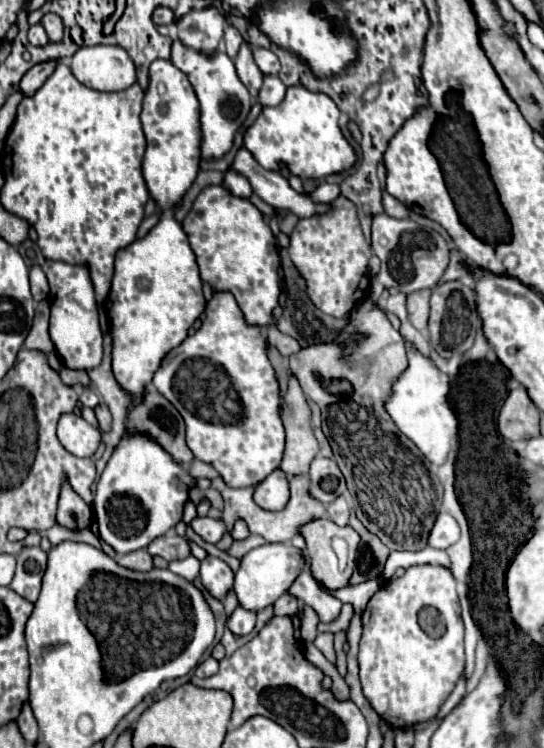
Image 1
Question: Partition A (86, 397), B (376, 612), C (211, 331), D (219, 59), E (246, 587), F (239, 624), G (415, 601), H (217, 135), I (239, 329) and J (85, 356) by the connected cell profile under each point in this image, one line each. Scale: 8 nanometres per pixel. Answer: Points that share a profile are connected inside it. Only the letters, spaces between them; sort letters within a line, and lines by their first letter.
A
B G
C I
D H
E
F
J

